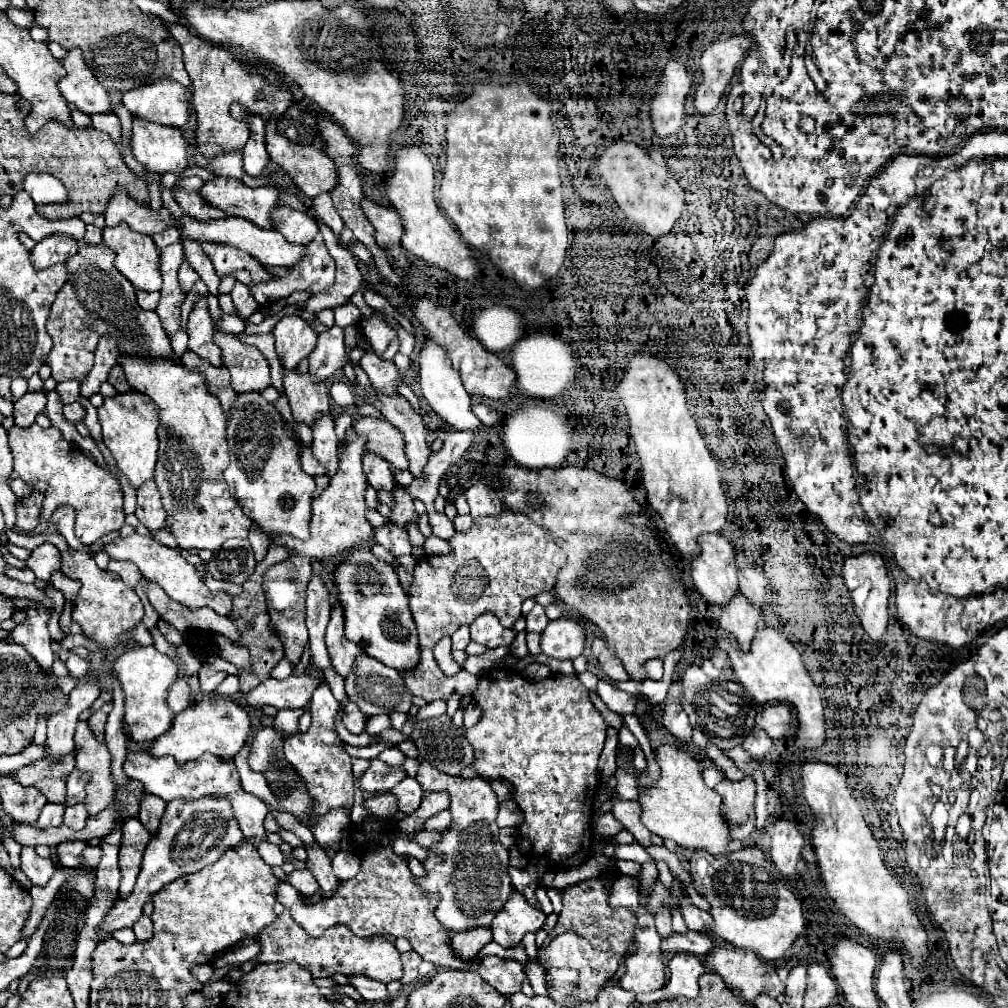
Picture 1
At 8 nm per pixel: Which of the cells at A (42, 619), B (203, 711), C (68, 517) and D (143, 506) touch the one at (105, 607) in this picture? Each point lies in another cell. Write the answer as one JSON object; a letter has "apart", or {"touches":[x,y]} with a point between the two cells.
{"A":"apart","B":"apart","C":{"touches":[79,550]},"D":"apart"}

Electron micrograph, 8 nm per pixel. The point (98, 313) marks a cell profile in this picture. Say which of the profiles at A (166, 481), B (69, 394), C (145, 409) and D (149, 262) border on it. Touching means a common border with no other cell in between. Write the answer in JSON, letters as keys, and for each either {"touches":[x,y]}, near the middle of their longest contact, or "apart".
{"A":{"touches":[149,358]},"B":{"touches":[70,379]},"C":"apart","D":{"touches":[116,267]}}

